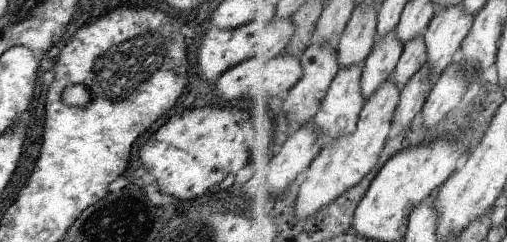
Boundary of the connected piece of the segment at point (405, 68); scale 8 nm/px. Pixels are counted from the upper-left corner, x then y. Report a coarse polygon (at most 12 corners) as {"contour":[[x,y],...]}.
{"contour":[[424,35],[405,43],[394,73],[404,87],[429,61]]}

